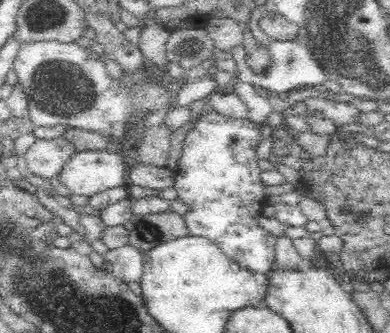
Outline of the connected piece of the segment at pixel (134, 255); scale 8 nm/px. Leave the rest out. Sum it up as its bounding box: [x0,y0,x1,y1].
[102,245,144,285]

